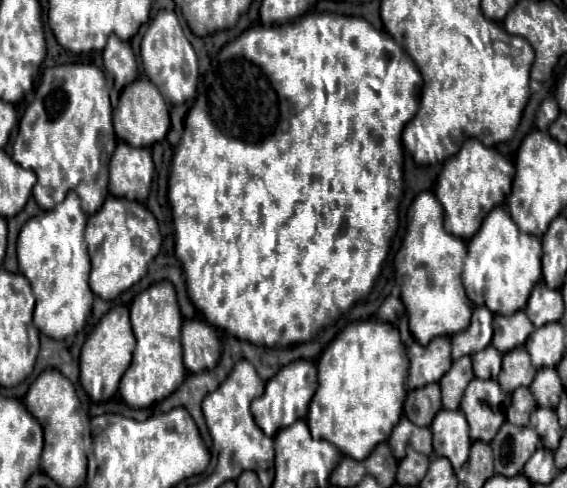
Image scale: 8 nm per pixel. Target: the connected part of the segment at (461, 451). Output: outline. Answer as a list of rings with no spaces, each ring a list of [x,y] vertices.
[[[438,411],[430,429],[434,435],[434,453],[438,457],[446,457],[452,463],[454,471],[460,471],[460,467],[468,459],[468,451],[472,445],[468,437],[468,423],[462,411]]]

